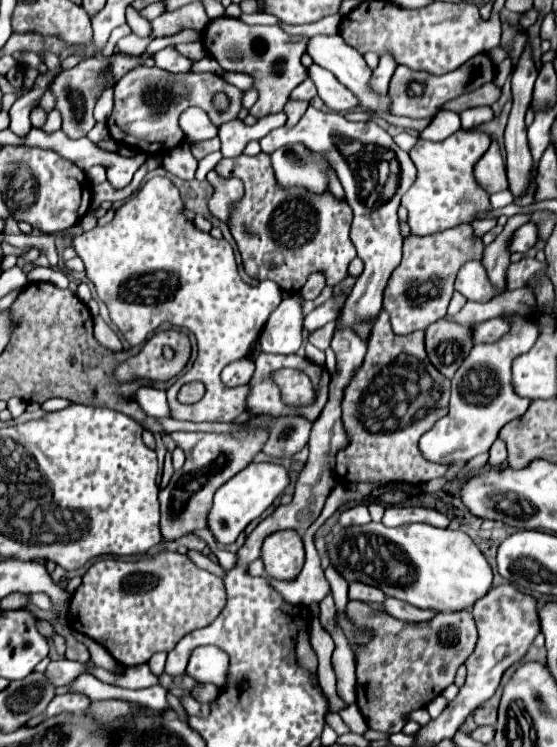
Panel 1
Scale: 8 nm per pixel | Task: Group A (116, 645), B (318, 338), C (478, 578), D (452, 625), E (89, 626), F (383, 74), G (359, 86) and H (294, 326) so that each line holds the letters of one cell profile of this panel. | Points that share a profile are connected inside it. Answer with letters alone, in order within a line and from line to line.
A E
B
C
D
F
G
H

